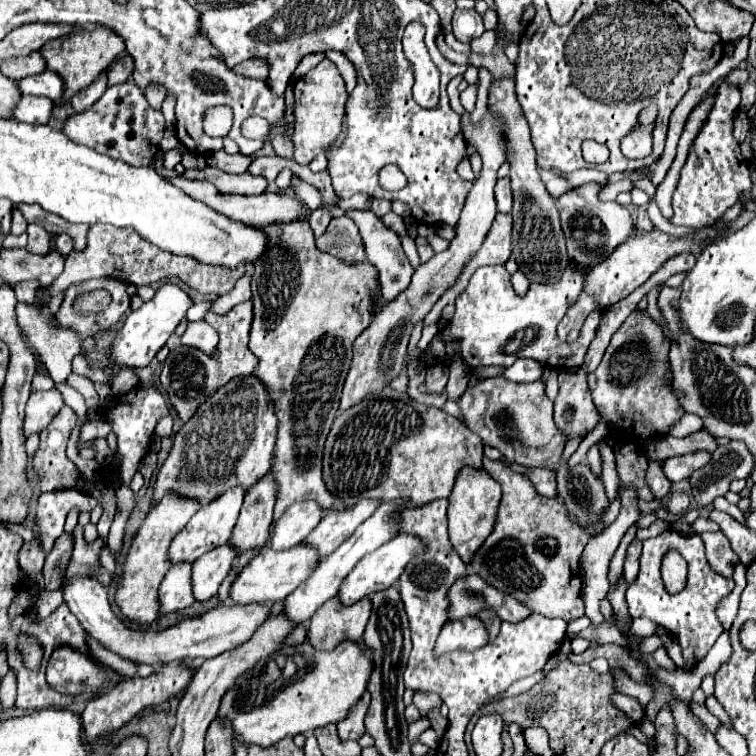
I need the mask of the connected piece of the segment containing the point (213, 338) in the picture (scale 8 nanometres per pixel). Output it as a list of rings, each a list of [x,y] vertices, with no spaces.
[[[204,320],[188,322],[188,328],[182,336],[182,344],[194,346],[194,348],[204,350],[206,354],[212,354],[218,344],[218,332],[210,324],[206,324]]]

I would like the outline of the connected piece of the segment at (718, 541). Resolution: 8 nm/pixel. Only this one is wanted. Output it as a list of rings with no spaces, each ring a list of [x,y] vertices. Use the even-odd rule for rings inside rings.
[[[724,532],[716,534],[702,534],[702,542],[706,548],[706,560],[712,570],[718,574],[732,574],[734,566],[740,562],[738,554],[732,550],[730,540],[726,538]]]

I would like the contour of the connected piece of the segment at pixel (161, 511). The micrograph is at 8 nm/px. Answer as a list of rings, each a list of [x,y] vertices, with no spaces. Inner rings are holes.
[[[172,492],[164,494],[164,498],[150,510],[144,524],[136,532],[116,590],[116,602],[128,620],[138,620],[142,624],[150,624],[152,620],[156,620],[160,612],[160,602],[156,602],[156,594],[164,574],[170,568],[168,546],[172,544],[172,538],[176,538],[176,534],[200,510],[200,504],[196,504],[194,500],[196,498],[180,498],[180,494],[172,494]]]

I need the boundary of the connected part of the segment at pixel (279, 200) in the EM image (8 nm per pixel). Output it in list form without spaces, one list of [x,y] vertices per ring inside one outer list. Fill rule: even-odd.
[[[172,176],[168,180],[174,186],[178,186],[180,190],[184,190],[188,196],[202,200],[204,204],[208,204],[216,212],[220,212],[220,214],[236,220],[236,222],[250,224],[250,226],[266,226],[266,224],[284,224],[284,222],[292,222],[292,220],[304,220],[310,212],[302,202],[298,202],[296,198],[292,198],[290,194],[284,194],[284,192],[268,192],[266,190],[264,194],[258,194],[258,196],[238,196],[238,194],[222,194],[210,182],[186,180],[182,176]]]

